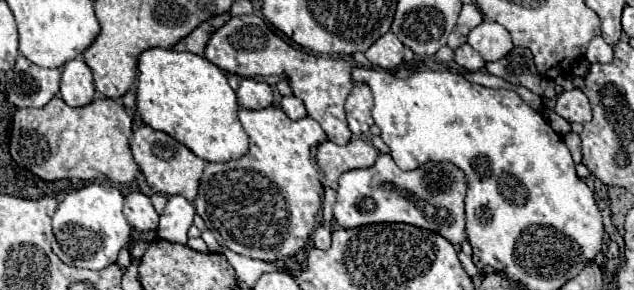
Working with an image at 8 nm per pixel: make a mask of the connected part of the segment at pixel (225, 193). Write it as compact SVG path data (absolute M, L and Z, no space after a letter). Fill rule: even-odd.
M275 105L261 111L241 109L239 119L251 139L251 149L241 159L205 165L199 195L195 199L195 209L211 231L219 231L219 235L223 237L219 239L219 243L223 247L261 261L285 261L293 257L299 249L303 249L315 229L317 215L321 209L323 185L319 181L319 175L313 175L311 147L319 145L321 141L327 141L327 137L315 119L303 117L299 121L291 121L283 113L283 109Z

